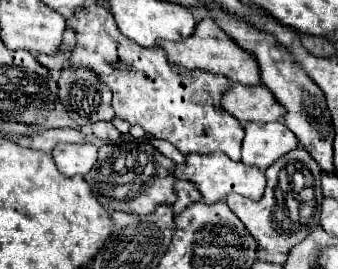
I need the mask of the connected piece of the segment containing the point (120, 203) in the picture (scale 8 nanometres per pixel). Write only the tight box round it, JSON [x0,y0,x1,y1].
[86,140,176,214]

